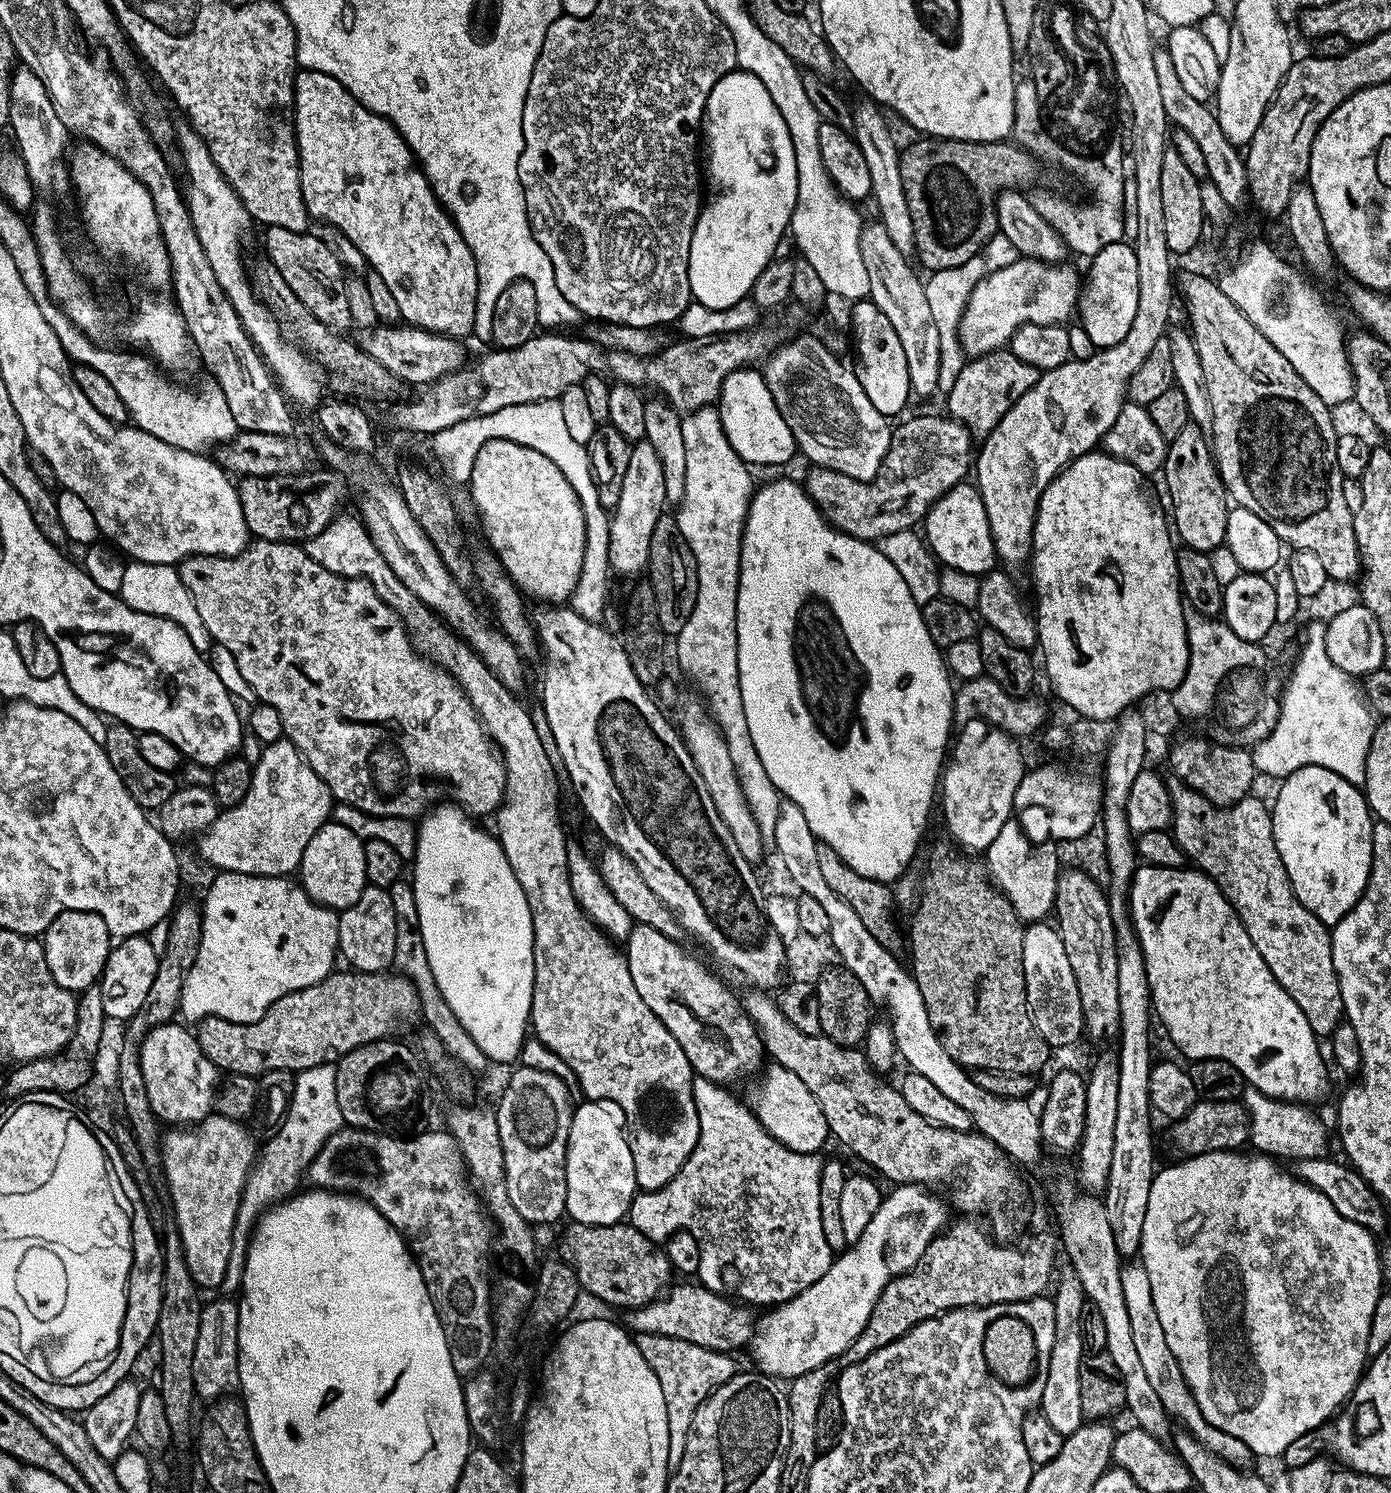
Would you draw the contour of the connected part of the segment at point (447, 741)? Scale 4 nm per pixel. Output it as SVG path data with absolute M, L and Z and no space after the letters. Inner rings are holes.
M259 538L253 539L237 556L185 555L179 561L178 571L194 602L194 610L198 610L198 618L202 618L202 626L206 626L209 637L215 643L226 646L230 654L234 654L234 662L238 662L242 678L250 682L256 700L274 706L274 710L278 710L287 739L291 740L292 745L303 754L304 761L316 771L318 778L326 782L326 786L332 791L333 801L340 803L341 800L342 803L349 804L350 807L357 808L368 816L417 815L416 817L419 817L425 809L435 805L441 798L460 805L465 812L476 818L481 818L480 816L486 815L487 812L488 815L495 813L501 800L504 799L504 757L501 756L499 748L493 744L492 737L480 720L480 715L474 710L456 677L445 668L441 668L436 661L421 655L412 637L409 636L402 617L376 593L368 579L339 576L326 570L326 566L314 562L314 558L310 558L310 554L299 543Z

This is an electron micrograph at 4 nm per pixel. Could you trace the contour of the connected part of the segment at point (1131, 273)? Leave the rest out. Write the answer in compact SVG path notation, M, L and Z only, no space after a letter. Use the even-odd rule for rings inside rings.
M1121 242L1111 244L1098 250L1096 256L1091 257L1088 276L1083 277L1078 301L1078 324L1090 334L1090 342L1094 342L1097 350L1118 346L1130 334L1130 326L1134 326L1134 314L1138 314L1138 254L1131 243Z

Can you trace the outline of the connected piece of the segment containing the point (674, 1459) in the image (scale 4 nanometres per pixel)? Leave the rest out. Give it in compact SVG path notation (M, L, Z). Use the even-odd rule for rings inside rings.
M637 1332L634 1336L638 1350L654 1375L658 1378L660 1396L666 1398L666 1426L670 1450L668 1451L668 1470L678 1470L678 1462L684 1453L686 1438L690 1430L690 1422L698 1410L698 1406L718 1386L722 1386L731 1376L736 1375L738 1365L736 1356L727 1352L715 1352L702 1346L694 1346L694 1342L682 1342L678 1338L659 1336Z

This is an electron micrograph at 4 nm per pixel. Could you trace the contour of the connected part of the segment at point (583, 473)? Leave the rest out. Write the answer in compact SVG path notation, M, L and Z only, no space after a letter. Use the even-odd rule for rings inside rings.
M559 399L531 401L528 404L504 406L494 413L486 413L488 420L479 420L477 415L468 420L460 421L460 428L456 428L456 482L467 481L472 472L472 462L478 450L485 441L494 438L506 438L518 442L522 446L530 446L538 450L562 470L562 478L570 482L574 494L584 511L584 525L586 526L586 544L582 550L582 570L578 574L578 582L574 586L570 597L570 607L587 620L596 622L601 619L600 611L608 600L608 521L609 509L598 502L598 490L594 486L592 467L585 445L574 442L570 430L566 430L566 421L562 419L562 406Z

